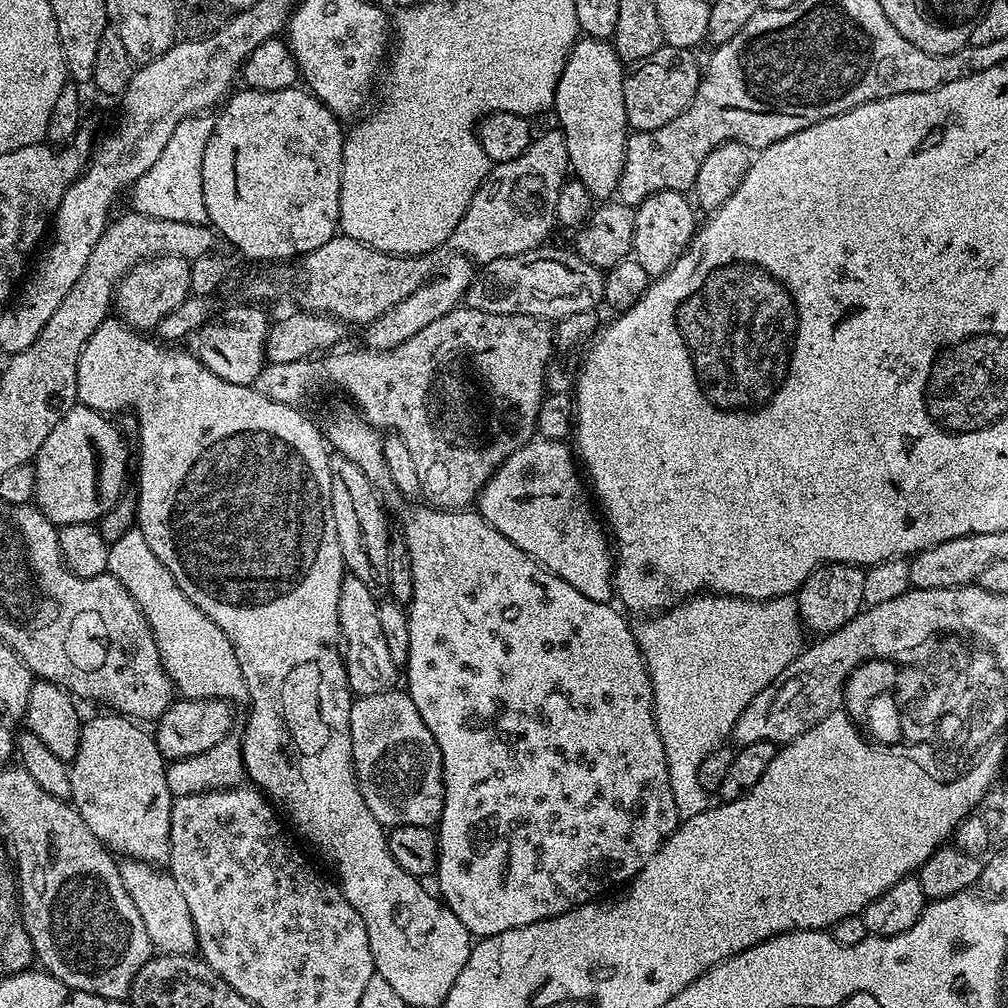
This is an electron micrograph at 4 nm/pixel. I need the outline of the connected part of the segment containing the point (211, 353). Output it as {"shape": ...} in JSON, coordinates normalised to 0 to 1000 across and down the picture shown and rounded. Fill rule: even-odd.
{"shape":[[[249,301],[238,302],[235,306],[215,309],[209,317],[198,325],[193,334],[193,352],[216,375],[233,381],[253,382],[256,371],[262,366],[262,344],[266,334],[268,314],[261,310],[261,305],[251,304]],[[254,305],[254,306],[249,306]]]}

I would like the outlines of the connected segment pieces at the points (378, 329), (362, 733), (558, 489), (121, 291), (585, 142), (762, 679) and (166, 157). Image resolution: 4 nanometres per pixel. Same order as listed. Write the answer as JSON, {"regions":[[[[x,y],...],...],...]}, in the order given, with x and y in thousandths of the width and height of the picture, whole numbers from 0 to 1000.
{"regions":[[[[448,252],[445,255],[444,263],[441,264],[438,274],[437,271],[430,273],[428,278],[423,279],[415,288],[411,288],[411,292],[407,292],[405,296],[399,296],[395,304],[391,304],[386,310],[364,322],[366,346],[383,349],[386,345],[394,345],[399,339],[411,335],[415,327],[423,327],[427,319],[435,319],[435,315],[457,305],[458,299],[463,295],[464,285],[472,275],[473,267],[463,254]]],[[[390,685],[350,693],[347,732],[353,775],[367,808],[385,823],[399,819],[429,821],[440,799],[438,748],[404,686]]],[[[529,435],[510,446],[506,454],[492,461],[491,470],[476,488],[474,507],[482,519],[494,526],[494,530],[510,538],[514,546],[521,548],[537,563],[558,573],[558,577],[565,577],[573,589],[581,589],[581,593],[589,597],[602,599],[609,591],[609,544],[589,503],[588,493],[581,483],[572,453],[568,445],[564,441],[563,445],[562,441],[560,437]]],[[[152,254],[132,264],[117,280],[113,306],[118,316],[132,327],[154,327],[157,319],[187,297],[188,284],[188,261],[179,254]]],[[[572,39],[554,77],[550,112],[562,137],[565,171],[585,188],[588,199],[603,200],[611,194],[625,128],[617,97],[620,64],[602,40]]],[[[691,589],[676,595],[668,603],[644,610],[630,620],[631,636],[647,678],[647,703],[651,709],[657,744],[661,744],[663,770],[671,770],[681,800],[699,802],[700,788],[692,780],[692,760],[696,752],[715,741],[725,731],[736,704],[744,700],[748,688],[760,685],[788,657],[800,642],[799,624],[786,591],[769,595],[741,595],[735,591]]],[[[209,114],[189,115],[177,125],[173,125],[173,133],[169,141],[165,141],[165,149],[157,153],[157,161],[149,165],[145,176],[147,183],[147,202],[139,202],[138,210],[149,216],[165,216],[169,220],[188,220],[189,222],[206,222],[204,200],[200,196],[200,153],[204,153],[204,141],[208,141],[208,133],[212,129],[212,118]]]]}

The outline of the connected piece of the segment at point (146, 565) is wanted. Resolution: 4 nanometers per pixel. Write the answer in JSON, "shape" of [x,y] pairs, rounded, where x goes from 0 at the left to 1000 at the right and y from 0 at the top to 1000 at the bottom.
{"shape":[[[131,523],[127,529],[122,530],[117,537],[107,541],[107,567],[117,577],[125,581],[125,585],[137,597],[141,609],[147,614],[147,620],[151,622],[151,628],[155,634],[155,640],[159,646],[159,652],[163,658],[163,664],[167,666],[167,672],[172,677],[174,686],[185,694],[224,694],[234,696],[237,690],[243,686],[240,665],[236,661],[236,653],[220,625],[173,577],[173,569],[161,562],[161,558],[149,546],[147,540],[135,540],[137,538],[138,523]]]}

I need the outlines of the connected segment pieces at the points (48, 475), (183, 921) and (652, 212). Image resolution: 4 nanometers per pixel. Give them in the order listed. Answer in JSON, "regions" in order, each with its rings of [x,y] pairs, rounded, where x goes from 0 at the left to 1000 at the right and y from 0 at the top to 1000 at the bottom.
{"regions":[[[[76,399],[42,438],[34,457],[34,500],[53,520],[90,520],[120,496],[123,471],[127,468],[127,444],[118,427],[107,417],[110,416],[104,410]]],[[[126,851],[118,854],[121,867],[121,879],[133,891],[133,899],[137,899],[137,907],[141,907],[141,916],[145,919],[145,927],[149,927],[149,935],[156,945],[165,948],[188,948],[195,943],[192,911],[188,911],[188,903],[185,899],[185,891],[181,891],[181,883],[177,883],[177,875],[166,864],[150,857],[142,857],[139,853]]],[[[678,190],[645,192],[645,196],[630,203],[630,208],[626,257],[631,258],[645,276],[661,272],[687,242],[692,229],[692,211],[684,207]]]]}

